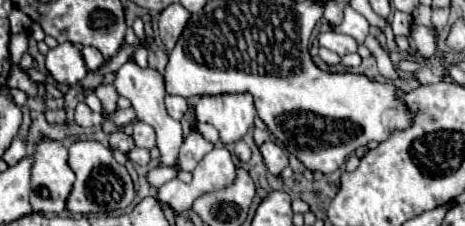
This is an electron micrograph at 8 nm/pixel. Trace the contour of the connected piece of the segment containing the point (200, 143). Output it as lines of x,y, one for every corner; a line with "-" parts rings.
193,125
189,135
185,137
183,145
181,145
181,153
179,153
179,169
183,171
193,171
197,167
197,163
213,149
215,145
211,141
207,141
197,127

